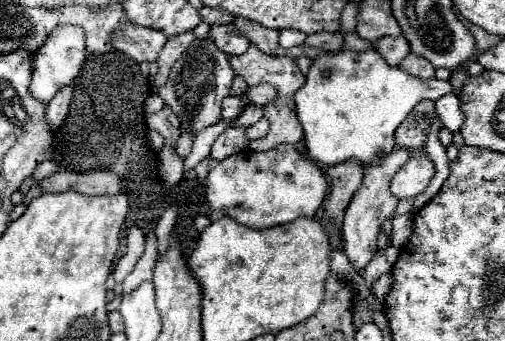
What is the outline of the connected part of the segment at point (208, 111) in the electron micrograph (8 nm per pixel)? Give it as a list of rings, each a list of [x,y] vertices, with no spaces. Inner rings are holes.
[[[209,38],[193,40],[185,54],[173,64],[169,80],[165,86],[157,90],[165,106],[169,106],[181,120],[179,132],[191,132],[195,138],[207,126],[213,126],[221,120],[221,102],[231,92],[231,82],[235,72],[227,60],[227,56],[211,44]]]

